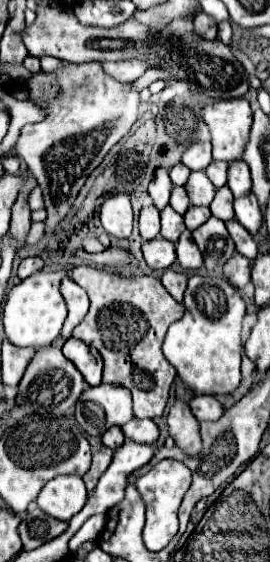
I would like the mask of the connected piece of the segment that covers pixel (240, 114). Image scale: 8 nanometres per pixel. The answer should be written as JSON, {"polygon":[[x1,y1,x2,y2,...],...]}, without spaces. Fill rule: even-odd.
{"polygon":[[231,99,207,105,203,119,209,125,213,137,213,159,239,161,249,139,253,111,247,99]]}

